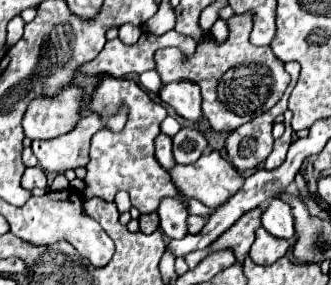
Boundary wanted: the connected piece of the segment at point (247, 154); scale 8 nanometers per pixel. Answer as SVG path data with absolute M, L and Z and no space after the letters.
M287 62L285 70L291 76L291 84L285 90L283 98L271 110L261 114L259 118L233 130L227 138L227 156L229 156L229 162L237 170L253 170L271 154L273 120L277 114L283 114L288 109L289 96L291 96L291 90L299 78L301 66L297 62Z

